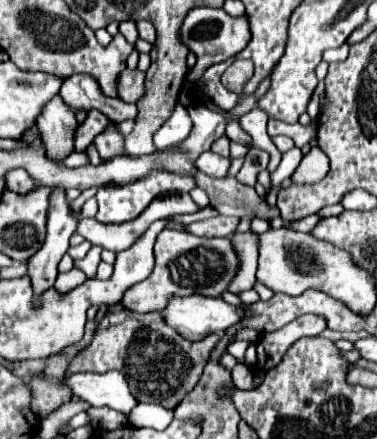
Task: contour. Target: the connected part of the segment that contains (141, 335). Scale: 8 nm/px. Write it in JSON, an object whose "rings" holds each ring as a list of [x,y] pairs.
{"rings":[[[110,305],[94,333],[92,343],[72,359],[66,375],[78,371],[120,371],[126,377],[136,401],[158,403],[166,409],[174,409],[186,393],[194,389],[194,383],[200,381],[204,365],[210,359],[210,351],[218,341],[218,333],[212,333],[196,343],[186,341],[170,329],[158,313],[134,313],[124,307]]]}

